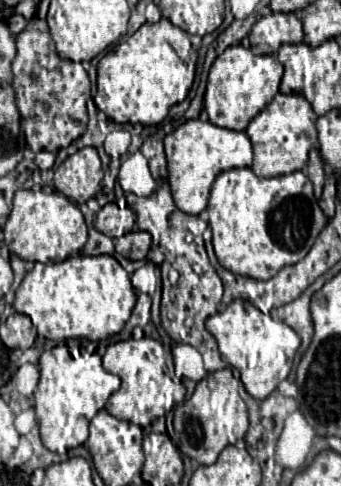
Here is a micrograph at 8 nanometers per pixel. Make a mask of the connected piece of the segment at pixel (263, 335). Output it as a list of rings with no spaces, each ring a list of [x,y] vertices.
[[[232,302],[224,312],[216,312],[206,320],[206,330],[214,334],[222,358],[240,372],[244,388],[256,400],[270,396],[278,382],[288,376],[300,346],[300,336],[288,324],[274,320],[270,314],[262,314],[250,302]]]

